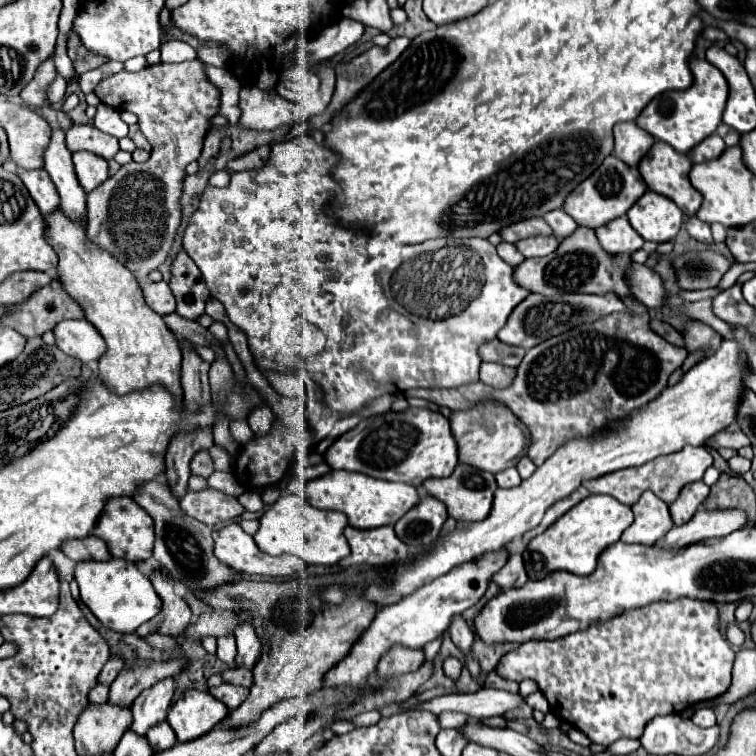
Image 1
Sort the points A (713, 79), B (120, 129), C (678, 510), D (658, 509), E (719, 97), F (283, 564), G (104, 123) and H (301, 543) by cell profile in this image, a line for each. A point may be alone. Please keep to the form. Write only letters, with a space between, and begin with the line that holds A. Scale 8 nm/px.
A E
B G
C
D
F
H

